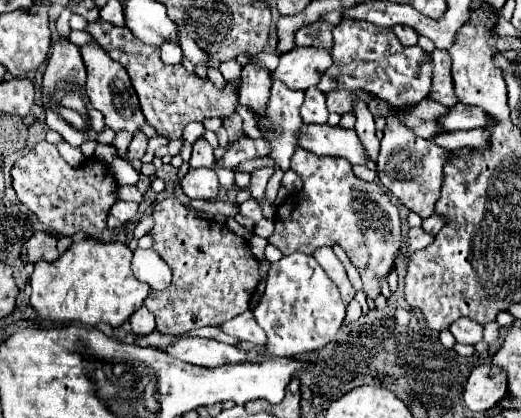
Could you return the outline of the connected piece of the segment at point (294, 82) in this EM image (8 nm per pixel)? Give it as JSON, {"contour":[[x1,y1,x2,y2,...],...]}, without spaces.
{"contour":[[293,48,279,56,279,66,271,78,281,80,291,90,307,90,319,84,321,74,331,66,331,54,317,48]]}

